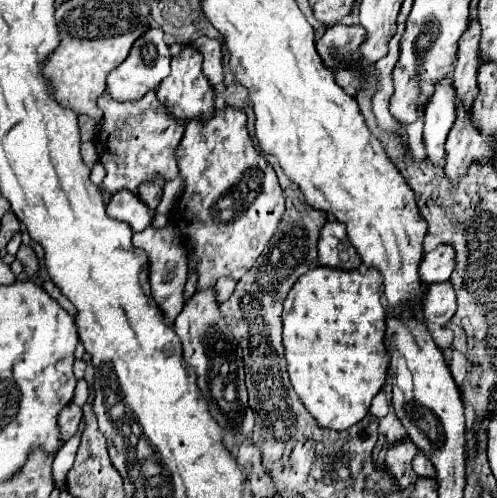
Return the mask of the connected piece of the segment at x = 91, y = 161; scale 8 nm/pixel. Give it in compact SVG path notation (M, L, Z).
M86 141L81 144L81 156L83 162L92 169L94 164L98 161L98 153L96 145L93 141Z

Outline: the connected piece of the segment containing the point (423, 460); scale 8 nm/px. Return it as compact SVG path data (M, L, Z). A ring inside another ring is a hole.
M422 452L416 454L416 458L414 458L414 462L412 462L412 468L414 468L414 472L416 472L418 476L422 476L422 478L436 478L436 468L432 466L432 462L430 462Z

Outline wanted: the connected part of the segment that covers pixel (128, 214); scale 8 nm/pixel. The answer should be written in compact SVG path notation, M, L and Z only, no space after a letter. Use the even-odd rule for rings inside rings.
M118 192L116 196L112 196L106 206L106 214L126 222L132 232L140 232L152 222L152 212L132 192Z

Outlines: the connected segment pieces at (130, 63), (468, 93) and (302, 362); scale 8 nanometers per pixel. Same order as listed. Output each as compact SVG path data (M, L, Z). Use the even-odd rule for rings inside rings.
M150 26L132 44L132 50L130 50L128 58L108 74L106 90L110 92L110 96L114 100L120 100L120 102L140 100L148 90L156 90L158 84L168 76L168 72L170 72L170 52L168 52L168 46L164 42L164 34L160 32L160 28Z
M476 18L470 20L468 30L462 34L458 42L458 56L454 62L454 72L452 72L452 86L456 90L456 100L458 104L472 108L474 96L478 92L476 84L476 40L480 38L480 24L476 24Z
M336 220L326 222L324 228L320 230L318 258L322 266L308 270L304 276L300 276L284 300L282 344L284 344L286 362L288 362L290 382L298 398L304 402L306 410L318 420L322 428L346 430L368 414L370 400L384 386L386 370L390 364L390 356L384 348L386 306L380 296L382 276L376 268L366 268L362 272L338 270L338 268L358 268L360 256L356 248L352 246L352 242L348 240L344 224Z

